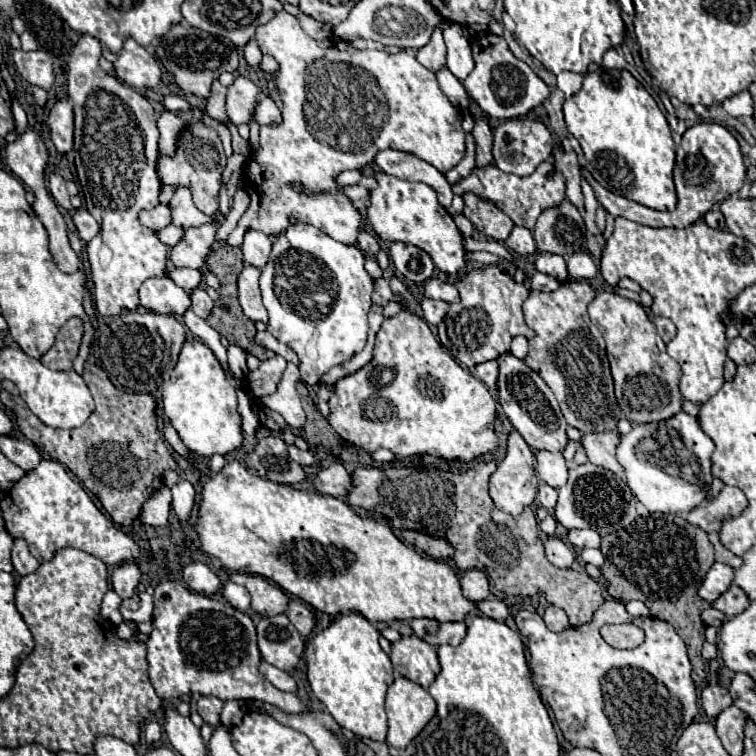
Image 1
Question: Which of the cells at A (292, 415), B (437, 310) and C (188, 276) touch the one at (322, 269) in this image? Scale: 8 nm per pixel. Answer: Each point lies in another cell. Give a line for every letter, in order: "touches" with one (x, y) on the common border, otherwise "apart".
A: touches (299, 373)
B: apart
C: apart

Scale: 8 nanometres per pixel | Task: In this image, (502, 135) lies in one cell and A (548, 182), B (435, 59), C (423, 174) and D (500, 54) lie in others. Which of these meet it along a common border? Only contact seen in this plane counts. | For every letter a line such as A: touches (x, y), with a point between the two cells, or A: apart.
A: touches (518, 174)
B: apart
C: apart
D: touches (512, 118)

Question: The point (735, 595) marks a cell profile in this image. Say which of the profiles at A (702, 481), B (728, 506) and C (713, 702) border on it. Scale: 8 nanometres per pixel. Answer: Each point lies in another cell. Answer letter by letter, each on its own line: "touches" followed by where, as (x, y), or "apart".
A: apart
B: apart
C: apart

